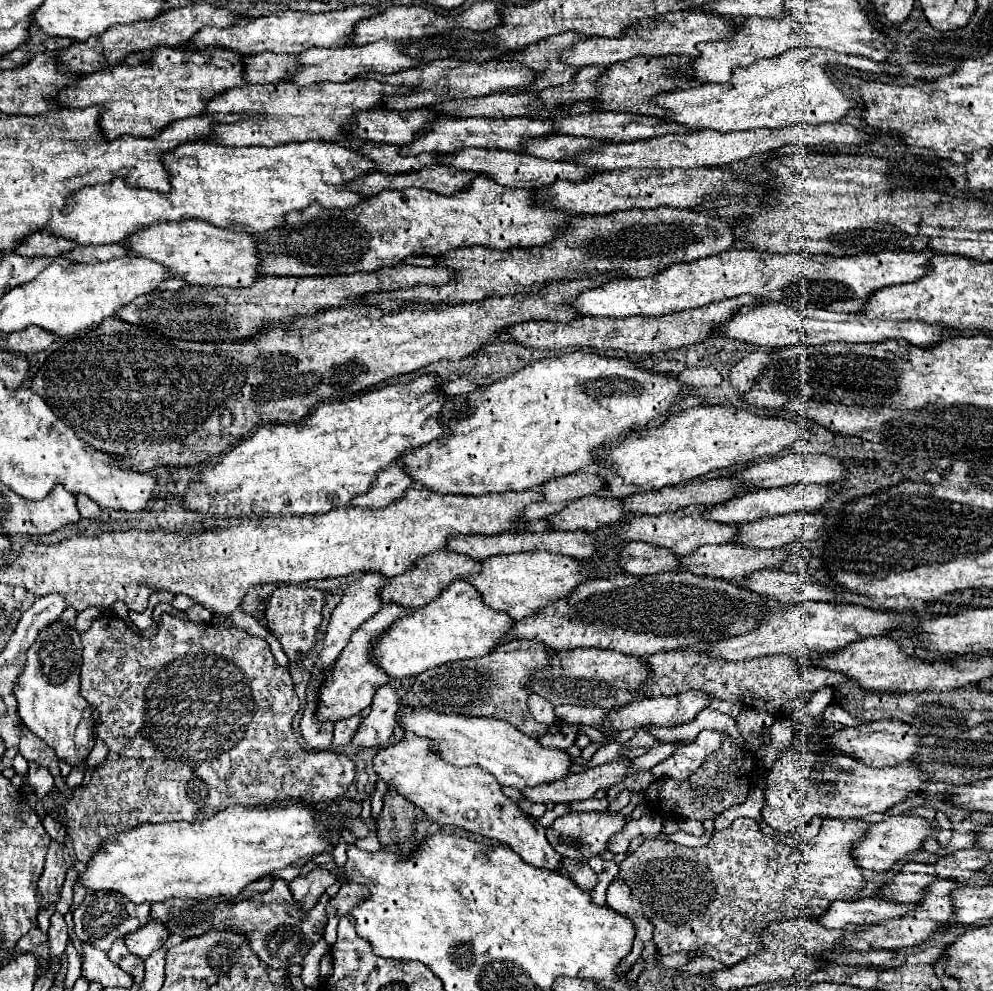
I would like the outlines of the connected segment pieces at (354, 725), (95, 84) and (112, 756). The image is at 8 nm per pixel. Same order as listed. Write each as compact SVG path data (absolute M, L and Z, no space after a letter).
M363 710L361 714L355 714L355 716L351 716L351 718L345 718L345 720L339 720L339 722L335 722L333 748L347 746L347 744L353 740L353 736L355 736L357 728L361 726L361 722L363 722L363 716L367 716L367 714L369 714L369 710Z
M159 46L127 56L127 62L113 70L87 74L75 82L75 86L63 90L63 102L71 108L103 104L105 112L99 124L109 140L125 134L149 138L175 120L203 114L215 96L245 84L245 64L241 56L229 48L207 46L203 50L189 50Z
M105 612L99 618L93 620L91 628L81 634L81 642L83 642L83 664L81 664L81 694L83 698L97 708L99 712L99 724L95 726L95 736L97 740L105 742L109 748L109 756L105 758L105 762L101 762L93 776L89 786L79 786L73 790L73 800L67 802L63 798L63 806L65 806L65 828L69 832L69 836L73 838L73 848L75 848L75 856L81 862L89 862L91 856L95 852L99 852L103 848L103 842L113 836L113 834L121 834L121 832L129 832L133 828L137 828L139 824L145 822L171 822L171 820L185 820L185 822L195 822L195 820L207 820L213 814L217 814L219 810L223 810L225 806L233 806L233 804L243 804L243 806L253 806L253 804L267 804L267 802L275 802L275 800L303 800L309 804L317 804L317 802L331 802L335 798L341 798L347 788L351 786L353 778L355 778L355 764L353 760L345 754L345 752L337 752L333 748L329 750L305 750L299 742L299 736L293 730L293 718L299 712L299 698L293 692L293 682L287 670L283 670L281 666L275 664L275 658L269 650L269 644L261 638L249 636L247 632L239 630L239 628L231 628L231 630L219 630L217 626L201 626L201 624L185 624L179 618L171 616L171 614L163 614L161 616L161 624L159 624L159 632L153 638L143 638L137 636L117 614L113 612Z

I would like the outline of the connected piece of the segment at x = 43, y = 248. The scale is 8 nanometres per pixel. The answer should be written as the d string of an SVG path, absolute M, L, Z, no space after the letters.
M43 232L43 234L31 234L25 242L21 242L19 248L15 248L15 252L23 256L61 256L69 254L75 248L77 248L75 242Z

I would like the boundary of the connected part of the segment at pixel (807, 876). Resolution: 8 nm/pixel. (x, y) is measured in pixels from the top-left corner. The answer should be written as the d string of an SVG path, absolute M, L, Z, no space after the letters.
M737 818L729 828L721 830L721 832L713 832L711 842L701 846L701 848L687 848L687 846L679 846L675 842L667 842L667 840L645 840L631 856L627 856L621 864L619 864L619 878L625 878L627 884L631 886L631 890L635 890L635 894L641 898L643 902L643 912L647 914L647 918L651 918L655 932L653 932L653 940L657 944L659 954L673 954L673 952L689 952L689 950L697 950L701 954L707 954L719 962L723 962L725 966L735 966L737 962L745 960L747 956L757 954L763 948L763 930L767 928L767 924L771 922L781 922L781 920L795 920L795 918L819 918L827 912L827 908L831 906L831 902L835 900L855 900L859 896L859 892L865 888L865 876L863 870L859 868L855 856L851 854L855 842L867 832L871 824L863 822L863 820L823 820L819 834L813 840L801 842L797 848L785 846L769 836L765 836L759 830L759 824L751 818Z

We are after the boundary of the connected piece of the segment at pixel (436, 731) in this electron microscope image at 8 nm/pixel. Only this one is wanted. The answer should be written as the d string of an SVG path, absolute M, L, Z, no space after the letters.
M401 704L397 720L401 722L403 730L409 730L417 736L425 736L435 740L433 750L443 754L447 762L453 766L481 766L483 770L491 772L501 786L511 786L517 790L535 788L539 784L549 784L571 776L573 760L565 750L559 748L545 748L537 740L521 734L519 730L511 728L511 724L493 718L467 718L467 716L447 716L435 710L425 708L409 708Z

